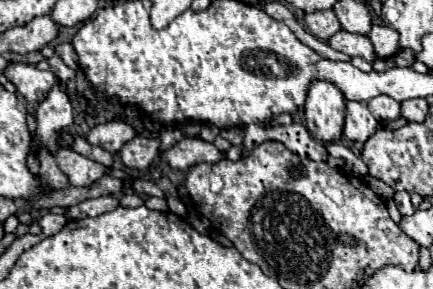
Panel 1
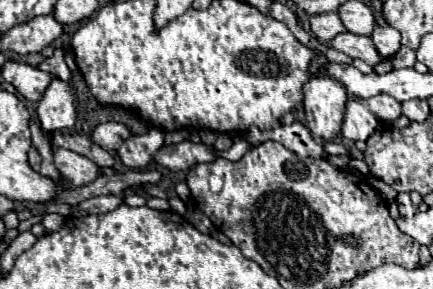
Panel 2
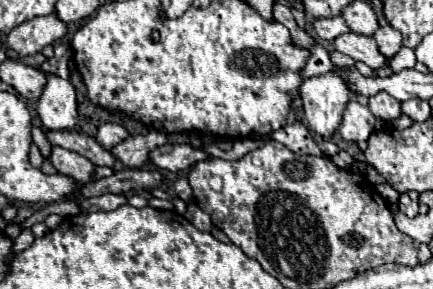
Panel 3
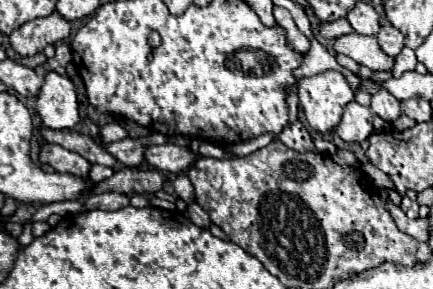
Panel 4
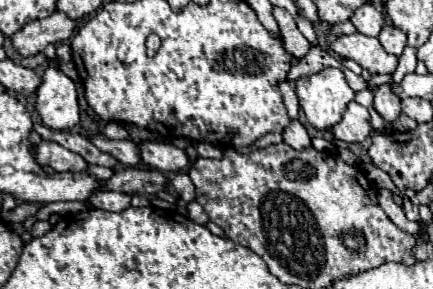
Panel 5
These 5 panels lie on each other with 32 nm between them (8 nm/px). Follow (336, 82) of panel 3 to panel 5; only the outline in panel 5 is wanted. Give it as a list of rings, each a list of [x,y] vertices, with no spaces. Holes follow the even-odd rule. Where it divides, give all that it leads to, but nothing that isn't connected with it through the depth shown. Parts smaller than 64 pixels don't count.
[[[326,68],[318,74],[298,78],[296,94],[308,122],[316,130],[330,130],[338,124],[346,104],[354,100],[354,90],[338,68]]]

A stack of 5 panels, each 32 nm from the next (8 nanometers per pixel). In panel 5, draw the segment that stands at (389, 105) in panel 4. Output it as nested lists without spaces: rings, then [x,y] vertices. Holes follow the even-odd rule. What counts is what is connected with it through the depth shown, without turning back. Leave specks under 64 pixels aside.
[[[380,86],[374,92],[374,110],[388,122],[394,122],[400,116],[400,98],[388,88]]]

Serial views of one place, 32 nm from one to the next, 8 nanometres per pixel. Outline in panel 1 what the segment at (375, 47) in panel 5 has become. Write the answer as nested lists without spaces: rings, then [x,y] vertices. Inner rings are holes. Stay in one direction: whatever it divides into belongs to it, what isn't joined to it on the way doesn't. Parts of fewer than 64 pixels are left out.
[[[340,30],[328,40],[328,44],[348,56],[362,56],[368,62],[376,60],[376,56],[372,52],[372,42],[362,34],[352,34],[352,32]]]

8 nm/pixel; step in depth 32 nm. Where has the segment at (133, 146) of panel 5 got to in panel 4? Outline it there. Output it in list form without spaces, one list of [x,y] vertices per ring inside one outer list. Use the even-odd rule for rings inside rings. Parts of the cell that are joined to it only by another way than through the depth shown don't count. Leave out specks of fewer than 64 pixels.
[[[152,132],[146,138],[124,138],[120,142],[108,144],[108,146],[102,144],[102,148],[108,150],[124,166],[136,168],[136,166],[144,164],[144,152],[146,152],[146,148],[154,146],[154,144],[166,144],[166,136],[160,134],[160,132]]]

